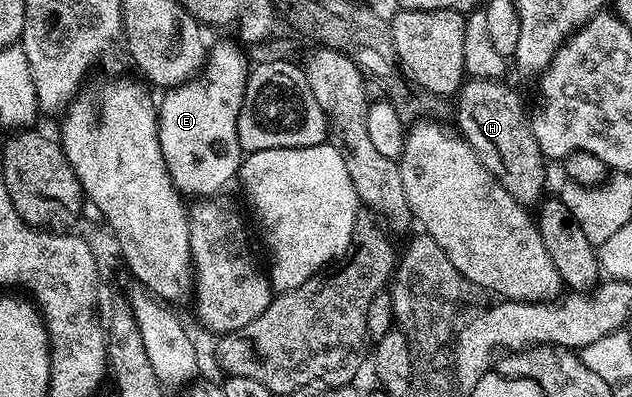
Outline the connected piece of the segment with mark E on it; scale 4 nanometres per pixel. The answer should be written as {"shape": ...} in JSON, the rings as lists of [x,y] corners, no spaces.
{"shape":[[[222,40],[209,49],[200,78],[169,89],[158,104],[158,141],[175,186],[186,196],[213,197],[217,193],[214,191],[218,188],[218,179],[226,172],[225,166],[218,164],[214,157],[218,147],[227,144],[232,150],[238,148],[238,115],[251,65],[246,64],[243,49],[230,40]]]}

